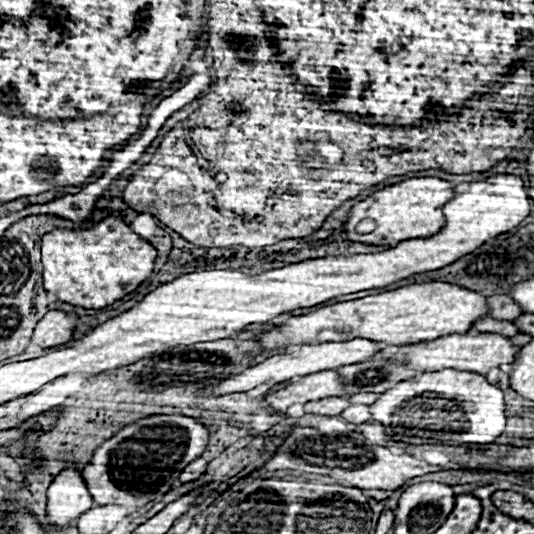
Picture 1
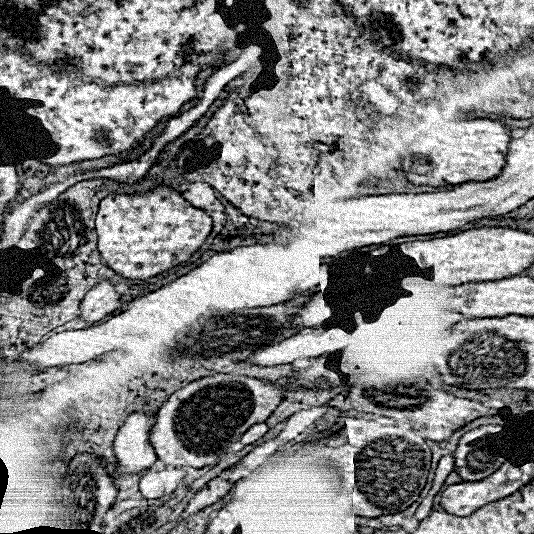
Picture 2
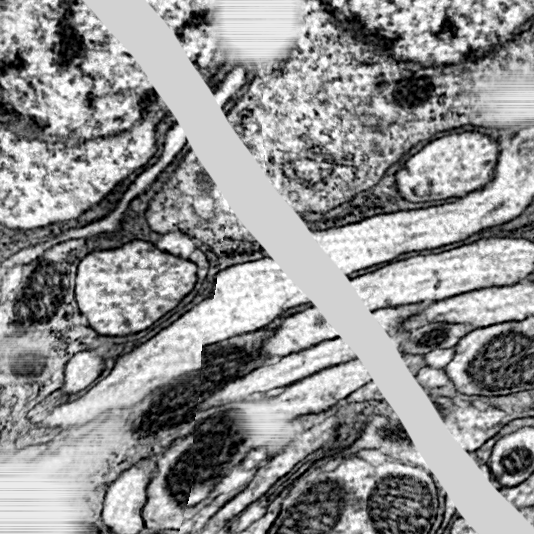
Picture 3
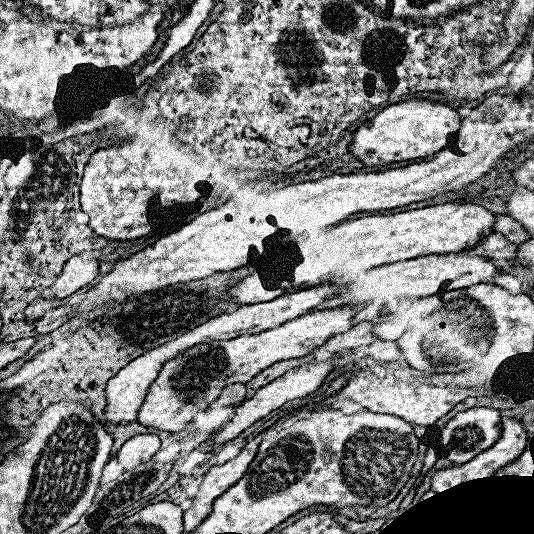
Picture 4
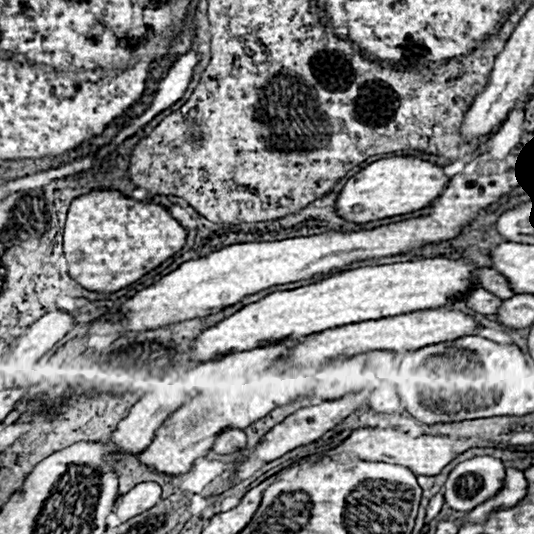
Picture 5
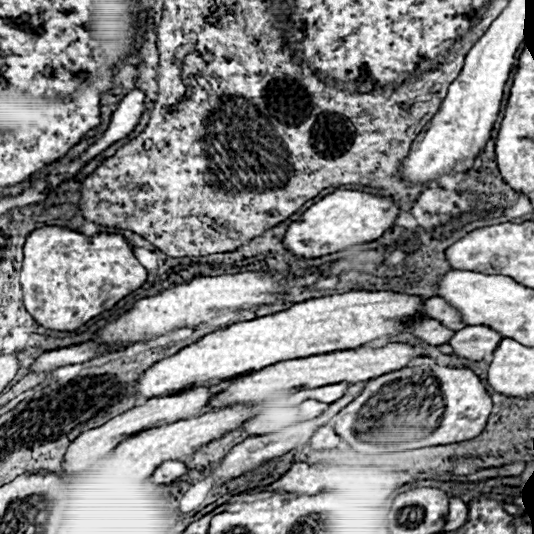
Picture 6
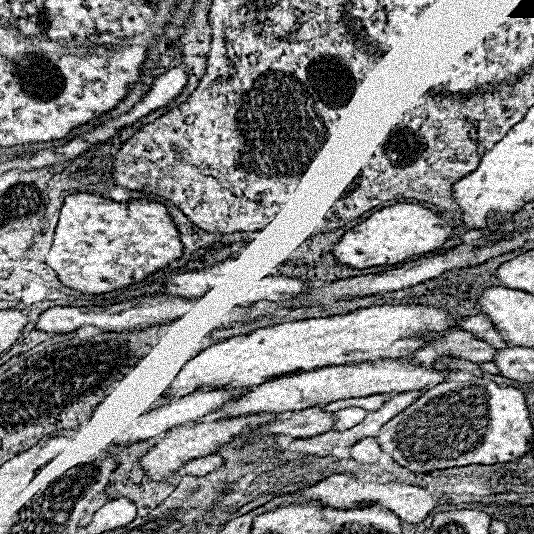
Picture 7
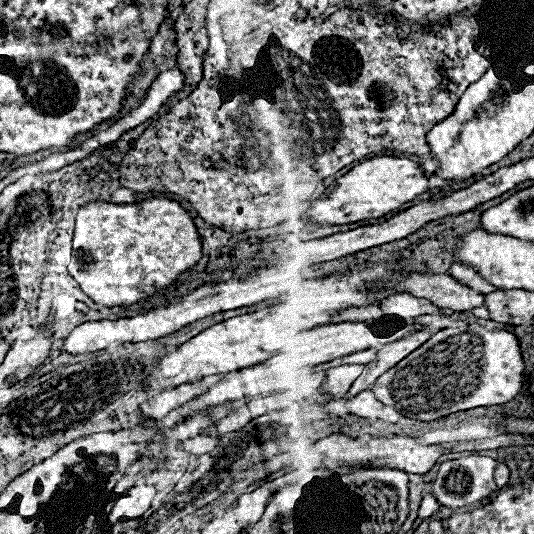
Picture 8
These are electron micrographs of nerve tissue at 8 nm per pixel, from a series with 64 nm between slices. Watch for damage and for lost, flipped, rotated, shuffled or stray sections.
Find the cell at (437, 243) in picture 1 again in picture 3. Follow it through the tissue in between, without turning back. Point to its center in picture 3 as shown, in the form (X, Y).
(246, 297)

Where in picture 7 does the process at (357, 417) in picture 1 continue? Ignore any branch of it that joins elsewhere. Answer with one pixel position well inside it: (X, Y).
(368, 450)

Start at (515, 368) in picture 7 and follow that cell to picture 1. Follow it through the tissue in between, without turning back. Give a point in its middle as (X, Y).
(532, 325)

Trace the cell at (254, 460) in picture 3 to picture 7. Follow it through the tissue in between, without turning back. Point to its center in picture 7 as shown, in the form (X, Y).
(208, 464)

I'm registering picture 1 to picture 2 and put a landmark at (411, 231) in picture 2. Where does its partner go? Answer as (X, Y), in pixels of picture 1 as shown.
(345, 290)

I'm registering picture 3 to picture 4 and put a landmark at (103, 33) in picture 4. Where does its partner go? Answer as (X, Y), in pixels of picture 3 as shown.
(97, 138)

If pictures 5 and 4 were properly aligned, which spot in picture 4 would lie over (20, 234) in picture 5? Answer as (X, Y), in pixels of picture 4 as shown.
(38, 184)

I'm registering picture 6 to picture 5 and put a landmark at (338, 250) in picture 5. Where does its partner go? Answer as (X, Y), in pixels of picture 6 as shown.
(297, 282)

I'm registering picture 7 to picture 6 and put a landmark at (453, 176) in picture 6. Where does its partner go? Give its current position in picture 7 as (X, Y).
(519, 197)

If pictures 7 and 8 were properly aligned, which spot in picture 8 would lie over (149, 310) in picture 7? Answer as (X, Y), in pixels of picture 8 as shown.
(173, 313)

